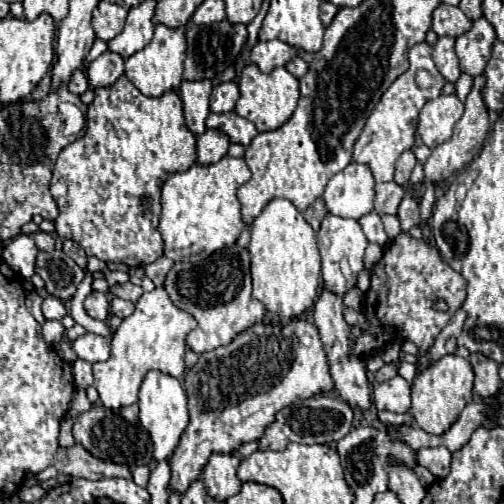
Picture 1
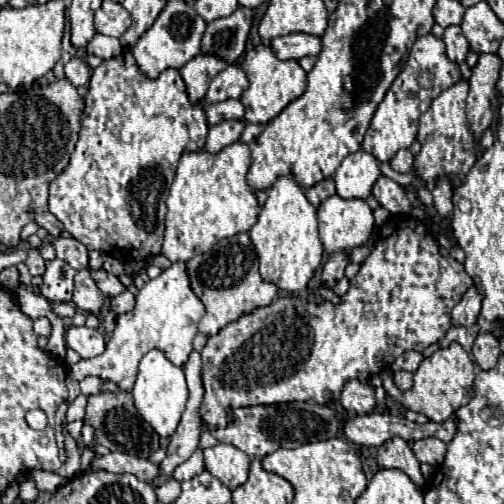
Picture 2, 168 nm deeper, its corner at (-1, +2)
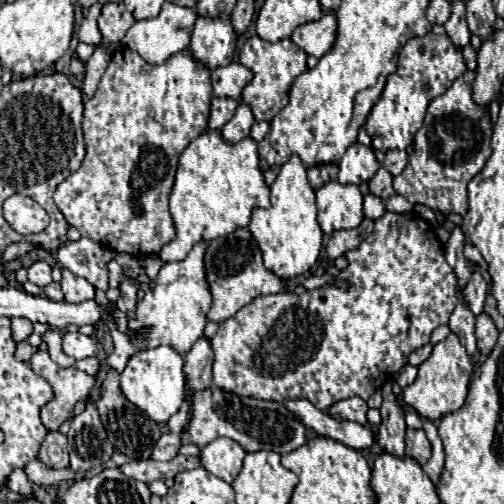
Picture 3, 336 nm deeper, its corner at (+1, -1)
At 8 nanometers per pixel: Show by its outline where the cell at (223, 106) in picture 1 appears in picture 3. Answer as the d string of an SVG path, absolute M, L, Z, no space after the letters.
M238 62L220 66L220 68L212 70L214 96L226 96L226 98L240 102L240 94L250 80L252 80L252 72Z

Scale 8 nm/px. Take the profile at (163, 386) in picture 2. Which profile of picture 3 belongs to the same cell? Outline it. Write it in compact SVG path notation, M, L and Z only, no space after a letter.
M156 346L148 350L138 350L130 356L120 388L124 396L136 404L140 410L144 410L154 422L168 422L172 414L178 412L182 400L184 400L184 356L180 356L174 348L170 346Z

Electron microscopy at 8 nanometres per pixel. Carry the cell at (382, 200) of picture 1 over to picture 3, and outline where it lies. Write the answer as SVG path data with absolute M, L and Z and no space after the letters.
M380 168L380 170L376 172L376 176L368 182L368 188L370 188L370 192L376 194L378 198L386 200L388 196L394 194L394 188L392 188L392 174L390 174L388 170Z

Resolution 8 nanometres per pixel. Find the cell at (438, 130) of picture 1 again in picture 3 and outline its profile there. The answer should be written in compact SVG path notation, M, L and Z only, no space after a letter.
M466 72L454 80L454 84L428 106L422 128L414 136L414 152L408 166L394 178L394 192L404 196L410 204L424 204L442 214L468 212L468 182L484 168L492 148L492 120L486 106L472 100L472 84L476 72Z

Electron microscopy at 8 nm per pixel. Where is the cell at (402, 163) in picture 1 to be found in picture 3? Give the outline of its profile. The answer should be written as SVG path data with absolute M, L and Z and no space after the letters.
M388 150L388 152L386 152L386 158L384 158L384 162L382 162L382 166L384 166L392 176L398 176L398 174L404 170L406 164L408 164L408 154L402 152L402 150Z

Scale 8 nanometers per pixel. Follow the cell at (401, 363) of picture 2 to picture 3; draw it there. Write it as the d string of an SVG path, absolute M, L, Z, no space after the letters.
M426 344L424 348L418 348L416 352L412 352L412 356L408 358L408 362L410 362L412 366L420 366L420 364L430 356L430 352L432 352L432 344Z

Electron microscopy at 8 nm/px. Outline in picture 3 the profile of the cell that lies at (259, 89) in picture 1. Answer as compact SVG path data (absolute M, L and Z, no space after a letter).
M252 36L246 40L246 44L240 48L240 62L252 70L254 78L246 88L242 90L242 102L246 102L256 120L266 120L270 122L280 108L288 104L288 94L292 88L292 82L306 72L306 52L296 46L290 38L282 38L278 42L266 42L260 40L260 36Z

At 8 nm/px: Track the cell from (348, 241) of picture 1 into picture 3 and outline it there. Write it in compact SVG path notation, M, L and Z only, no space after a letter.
M332 180L316 190L316 204L318 222L324 234L356 228L364 218L362 192L356 184L340 184L338 180Z

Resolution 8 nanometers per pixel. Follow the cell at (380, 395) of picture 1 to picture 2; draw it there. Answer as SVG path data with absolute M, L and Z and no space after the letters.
M408 371L394 373L394 383L400 391L408 391L412 387L412 373L408 373Z

